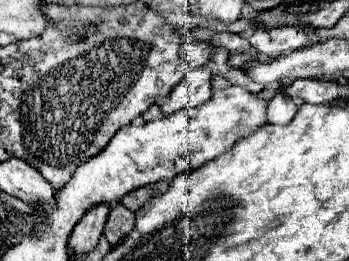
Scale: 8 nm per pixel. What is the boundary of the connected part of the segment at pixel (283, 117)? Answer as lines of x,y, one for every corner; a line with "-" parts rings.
280,92
268,101
266,117
270,124
290,124
296,112
298,106
288,95

